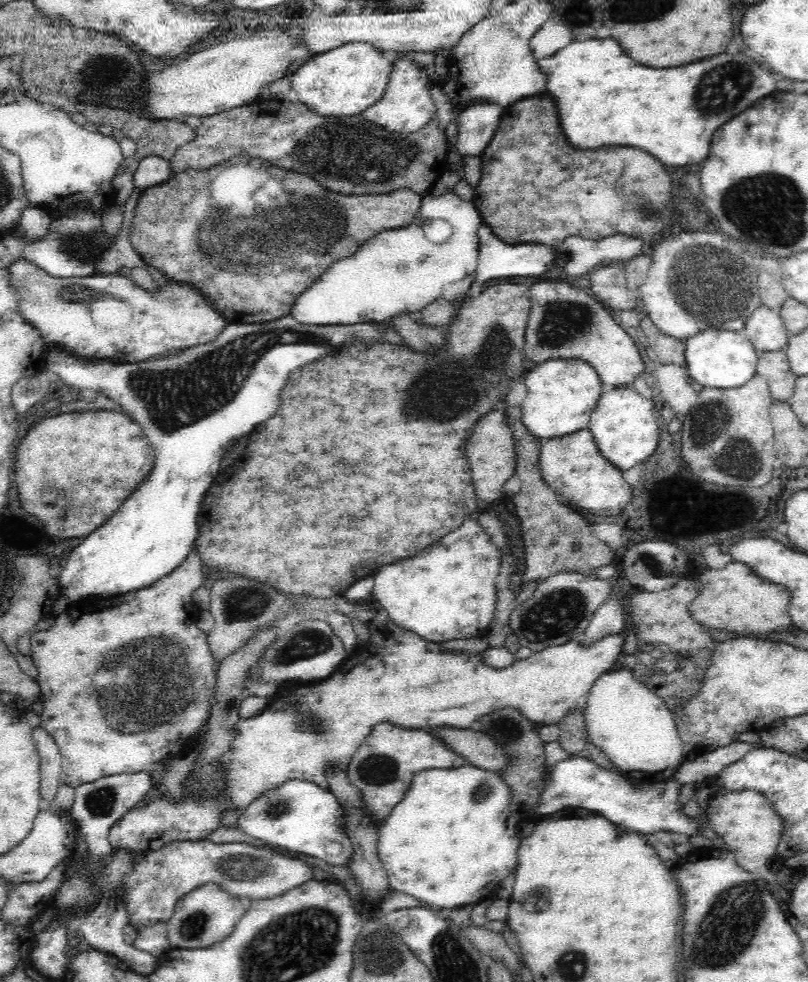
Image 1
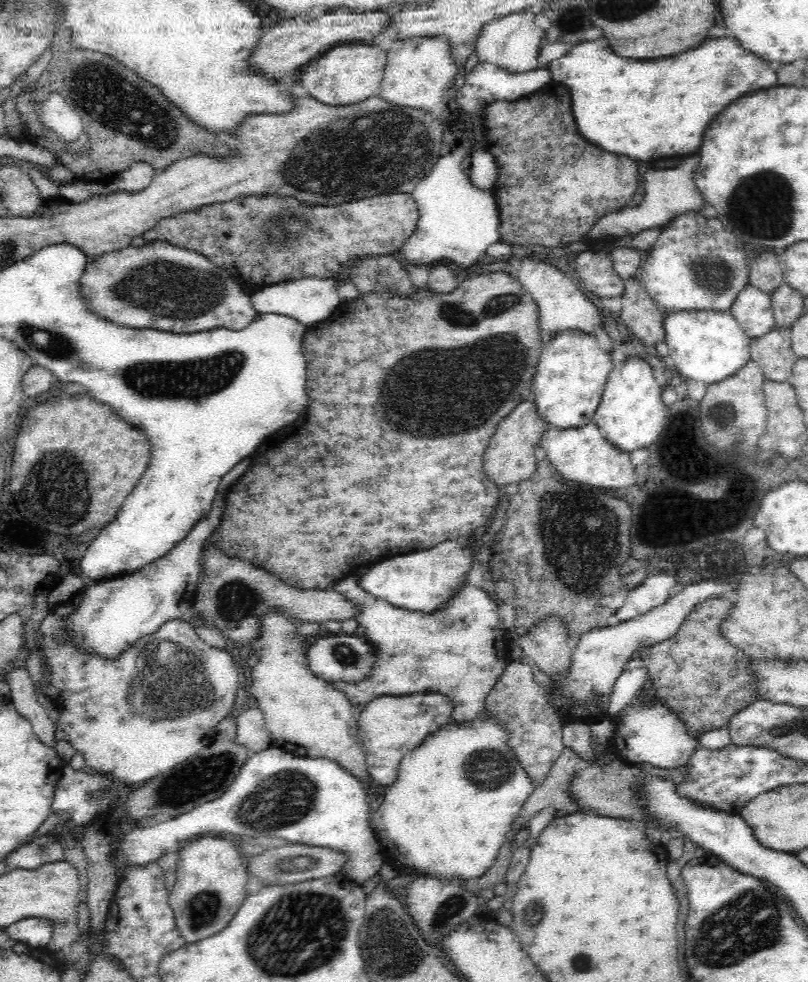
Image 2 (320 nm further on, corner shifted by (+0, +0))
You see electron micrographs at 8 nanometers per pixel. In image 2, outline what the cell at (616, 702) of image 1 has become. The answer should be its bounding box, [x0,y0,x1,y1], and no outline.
[609,702,699,768]

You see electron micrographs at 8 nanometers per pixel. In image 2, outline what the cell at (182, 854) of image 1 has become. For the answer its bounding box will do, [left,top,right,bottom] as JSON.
[246,844,346,886]

